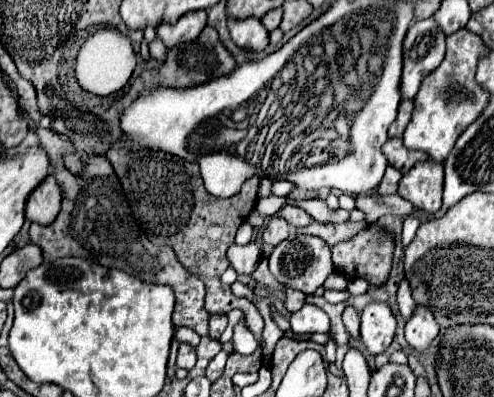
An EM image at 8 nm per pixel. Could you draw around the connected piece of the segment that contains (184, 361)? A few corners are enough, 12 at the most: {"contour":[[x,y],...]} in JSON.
{"contour":[[187,344],[179,346],[177,366],[191,370],[197,362],[195,350]]}

